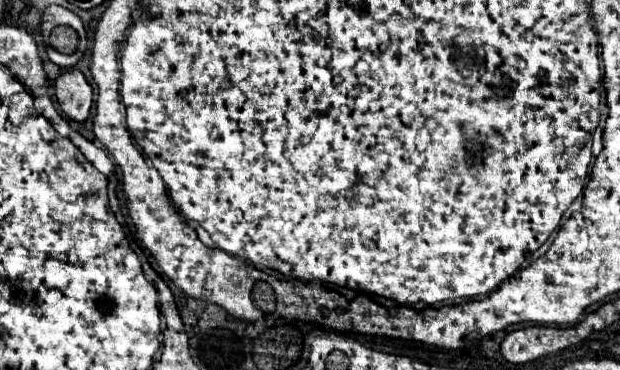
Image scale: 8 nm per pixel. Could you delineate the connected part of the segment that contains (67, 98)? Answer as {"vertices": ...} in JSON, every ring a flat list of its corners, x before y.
{"vertices":[[77,68,65,70,55,78,55,96,61,110,71,120,83,122,89,116,93,104,93,90]]}

